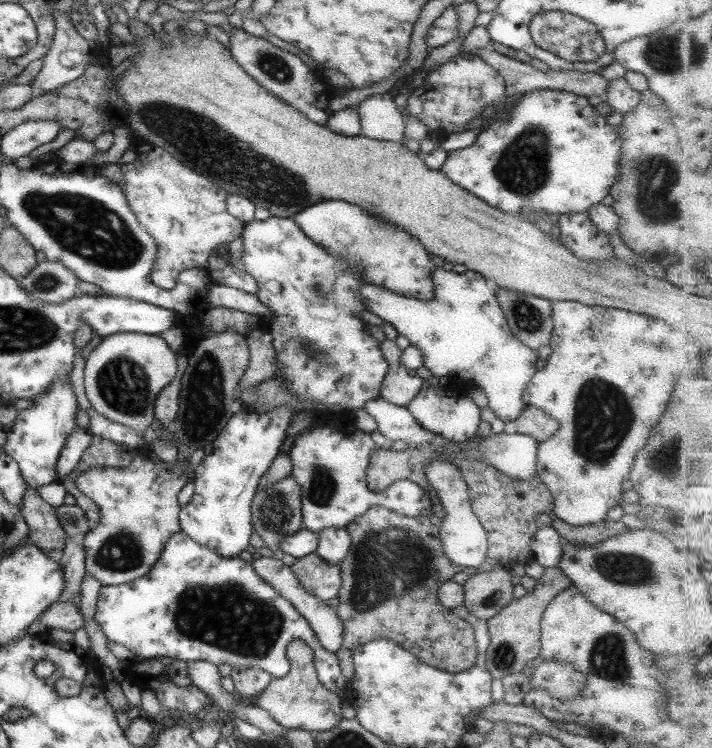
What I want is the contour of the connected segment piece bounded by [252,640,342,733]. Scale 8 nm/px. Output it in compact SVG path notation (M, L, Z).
M291 640L284 647L290 664L283 678L271 679L267 686L253 698L252 705L262 708L279 725L286 729L299 729L307 732L329 730L341 719L340 698L321 686L317 680L312 650L301 640Z

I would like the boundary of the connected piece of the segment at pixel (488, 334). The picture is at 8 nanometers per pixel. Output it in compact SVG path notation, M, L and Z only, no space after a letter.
M434 267L430 274L432 280L432 298L429 301L415 298L405 298L402 295L385 291L383 287L363 284L357 290L357 297L362 302L364 310L375 314L391 324L397 334L401 334L411 346L420 350L421 366L425 366L433 376L456 376L464 381L475 381L488 400L488 407L503 423L515 420L526 404L523 402L523 390L535 374L537 354L527 348L509 330L502 310L498 306L495 292L487 286L485 277L475 271L465 269L462 273L453 273L442 267Z

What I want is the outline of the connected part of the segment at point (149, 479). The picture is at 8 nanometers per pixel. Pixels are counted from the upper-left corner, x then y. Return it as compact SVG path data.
M138 448L125 467L96 466L85 469L74 478L75 488L99 508L99 521L85 534L82 542L85 551L84 575L94 578L101 586L113 586L148 574L151 566L160 558L167 540L180 532L177 494L187 482L192 482L183 474L183 466L188 463L189 457L177 458L177 463L173 465L165 463L155 457L149 448Z

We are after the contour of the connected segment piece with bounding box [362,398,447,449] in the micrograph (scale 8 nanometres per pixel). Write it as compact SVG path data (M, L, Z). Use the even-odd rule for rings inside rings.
M377 398L366 400L362 409L373 417L377 431L387 440L401 440L406 442L408 448L414 449L415 446L430 443L443 447L447 441L428 430L423 430L405 407L391 405L386 400Z

